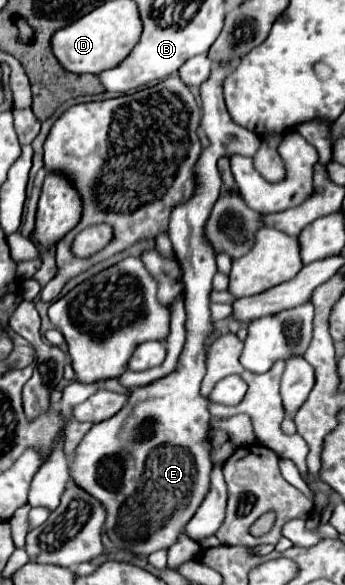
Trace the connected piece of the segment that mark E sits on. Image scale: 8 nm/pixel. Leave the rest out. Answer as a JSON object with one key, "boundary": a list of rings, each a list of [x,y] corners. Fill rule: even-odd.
{"boundary":[[[215,65],[209,81],[201,85],[201,127],[207,133],[209,147],[203,149],[193,169],[193,197],[173,209],[167,229],[173,249],[177,257],[181,257],[181,265],[185,265],[183,285],[187,341],[179,355],[177,369],[145,387],[135,387],[129,401],[117,415],[91,427],[91,431],[77,445],[77,457],[71,463],[71,477],[77,485],[105,505],[105,531],[111,543],[117,549],[127,549],[135,555],[151,555],[157,549],[169,549],[209,491],[209,473],[213,467],[211,447],[205,441],[209,409],[203,405],[203,397],[199,397],[199,385],[205,375],[205,339],[213,331],[209,317],[209,293],[217,265],[213,245],[205,235],[205,223],[221,195],[217,161],[233,155],[251,157],[259,145],[259,137],[237,125],[227,113],[221,81],[229,71],[231,65]]]}

